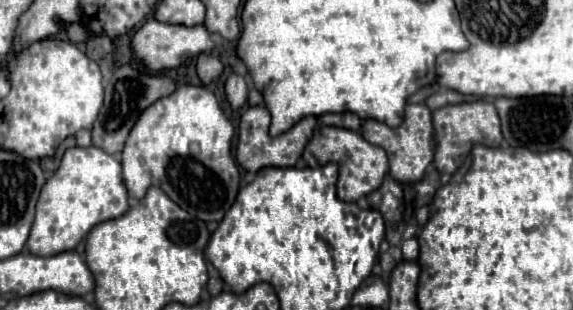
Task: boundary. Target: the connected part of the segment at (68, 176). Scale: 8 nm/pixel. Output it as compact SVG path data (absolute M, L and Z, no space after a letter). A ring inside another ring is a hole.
M95 146L69 148L61 166L41 188L27 248L35 256L53 256L55 252L75 250L95 224L119 218L127 212L127 208L129 204L121 176L121 162Z

